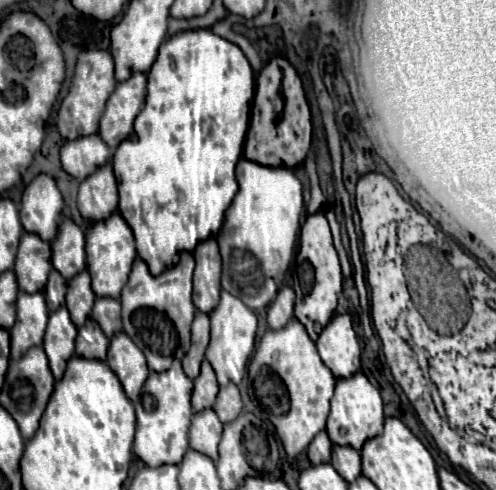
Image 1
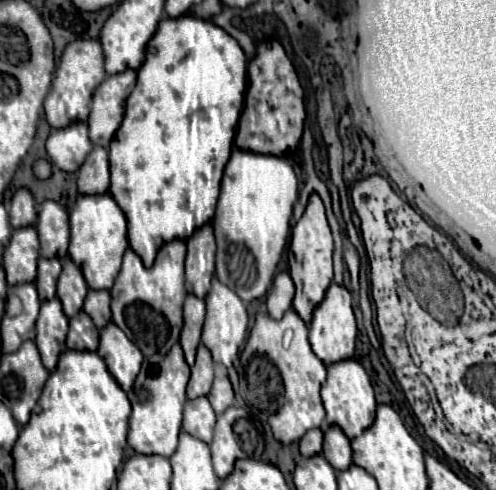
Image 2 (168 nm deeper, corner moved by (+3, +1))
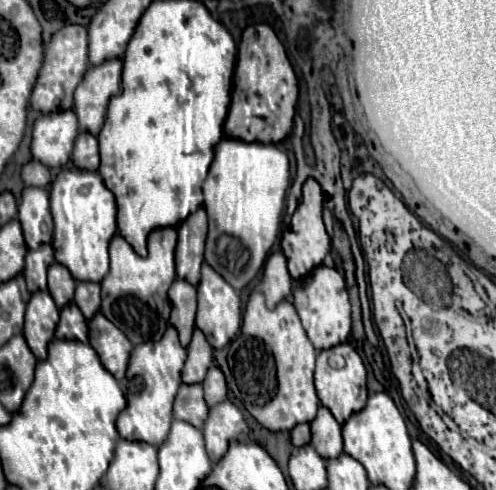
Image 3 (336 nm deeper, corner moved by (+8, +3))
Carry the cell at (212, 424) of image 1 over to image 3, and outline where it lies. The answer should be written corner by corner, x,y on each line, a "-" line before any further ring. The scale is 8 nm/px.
180,385
178,395
174,399
174,417
192,423
194,427
202,427
208,417
208,405
202,395
202,385

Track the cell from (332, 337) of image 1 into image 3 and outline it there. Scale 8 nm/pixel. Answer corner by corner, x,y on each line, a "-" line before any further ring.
318,265
306,277
294,281
292,295
294,295
294,307
302,319
302,325
306,329
312,345
318,351
328,349
328,347
338,345
338,343
344,343
348,339
350,327
352,327
352,323
350,323
350,301
348,301
344,275
338,269

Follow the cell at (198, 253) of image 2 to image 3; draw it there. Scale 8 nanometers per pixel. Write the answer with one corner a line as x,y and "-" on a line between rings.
198,207
178,225
178,245
174,251
176,275
192,285
198,285
200,281
206,231
208,231
208,219
202,207

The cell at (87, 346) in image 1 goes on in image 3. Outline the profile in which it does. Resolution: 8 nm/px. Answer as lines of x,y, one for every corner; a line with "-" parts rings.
68,303
66,307
62,307
60,321
56,325
56,337
58,339
78,339
78,341
88,343
86,319
74,303

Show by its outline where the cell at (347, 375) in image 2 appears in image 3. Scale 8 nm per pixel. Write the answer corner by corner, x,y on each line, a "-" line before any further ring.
340,343
330,349
322,349
316,357
314,385
320,397
320,403
332,411
338,423
344,423
352,413
360,411
366,405
366,367
350,343

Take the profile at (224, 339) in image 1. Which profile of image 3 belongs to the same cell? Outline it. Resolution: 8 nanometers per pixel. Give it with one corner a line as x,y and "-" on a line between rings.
202,265
202,277
198,283
198,313
196,313
196,327
208,337
208,343
216,349
224,347
240,329
242,313
240,313
240,297
236,291
208,265

